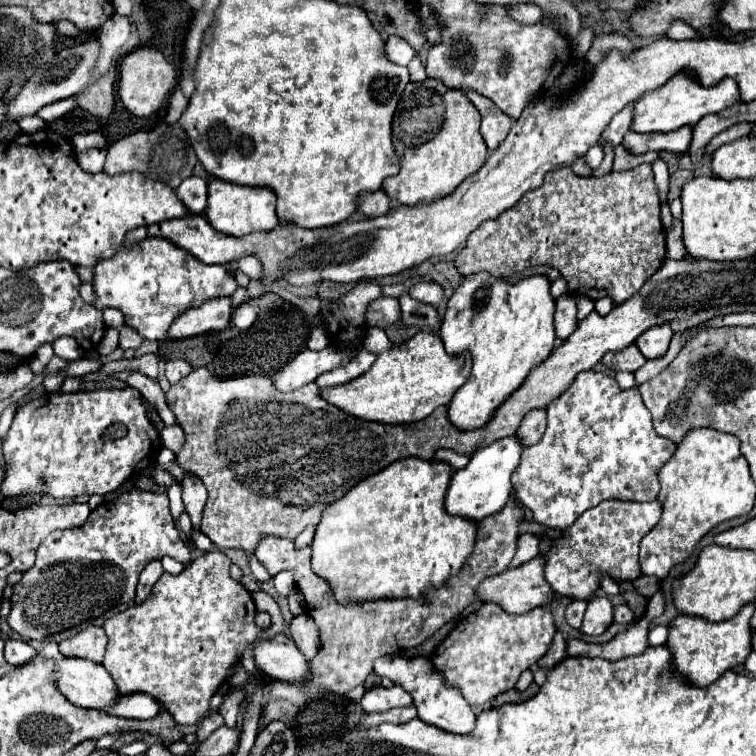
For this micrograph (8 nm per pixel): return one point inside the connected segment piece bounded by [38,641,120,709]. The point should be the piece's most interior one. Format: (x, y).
(85, 683)

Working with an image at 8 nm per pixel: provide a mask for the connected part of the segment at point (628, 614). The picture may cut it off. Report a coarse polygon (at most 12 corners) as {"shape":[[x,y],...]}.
{"shape":[[627,605],[613,608],[614,622],[627,625],[634,613]]}

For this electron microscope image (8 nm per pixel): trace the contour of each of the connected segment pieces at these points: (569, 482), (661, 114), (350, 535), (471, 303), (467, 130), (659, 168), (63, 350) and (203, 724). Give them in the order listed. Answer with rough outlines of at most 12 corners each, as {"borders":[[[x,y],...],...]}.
{"borders":[[[578,373],[512,485],[566,531],[654,501],[676,443],[640,391]],[[688,71],[636,103],[638,133],[694,127],[740,101],[736,81]],[[406,457],[326,509],[312,569],[338,601],[418,599],[478,523],[454,469]],[[462,277],[440,337],[470,351],[448,407],[482,427],[554,347],[550,279]],[[438,79],[392,121],[400,205],[450,195],[486,161],[480,113]],[[654,163],[660,203],[668,201],[668,167]],[[70,337],[52,343],[54,353],[66,361],[82,359],[82,349]],[[206,715],[196,729],[198,743],[204,743],[218,727],[222,715]]]}

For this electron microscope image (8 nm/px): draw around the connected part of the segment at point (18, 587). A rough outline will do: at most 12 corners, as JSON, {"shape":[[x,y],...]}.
{"shape":[[126,491],[54,531],[14,585],[22,639],[134,603],[190,549],[168,495]]}

